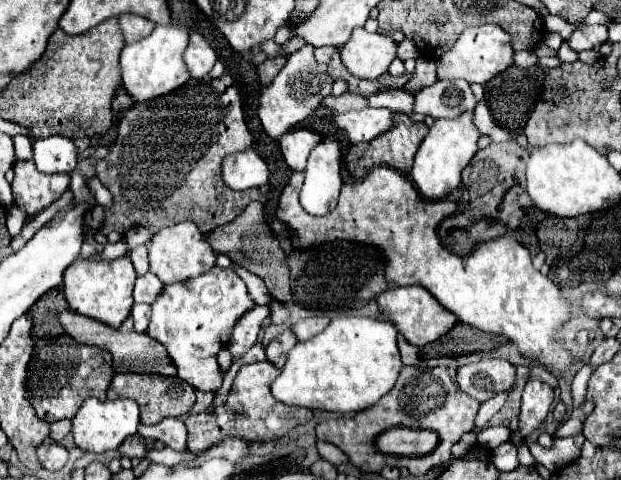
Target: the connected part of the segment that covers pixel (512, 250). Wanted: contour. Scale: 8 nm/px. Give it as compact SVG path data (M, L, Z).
M374 167L368 173L368 177L364 177L360 183L344 185L340 199L338 199L338 207L330 211L330 215L324 215L324 217L312 217L312 215L306 215L306 211L302 211L302 205L298 203L302 179L304 179L302 173L292 173L288 185L284 187L280 195L280 205L278 205L276 215L296 231L304 249L326 243L330 239L350 239L350 241L374 243L382 247L382 251L386 253L386 259L388 259L386 279L392 285L418 285L420 283L424 289L428 289L438 299L442 307L454 313L460 323L472 325L484 333L504 335L510 343L518 347L522 357L544 365L548 371L556 369L560 373L566 373L574 365L572 351L564 347L564 341L556 337L566 327L566 321L572 317L572 303L564 299L560 287L556 287L546 275L534 269L528 249L522 247L514 237L504 235L504 237L498 237L486 243L478 243L474 253L470 253L468 257L458 257L450 253L448 249L440 245L436 229L446 217L458 213L458 205L448 199L424 201L418 195L416 187L400 171L390 169L390 167Z

